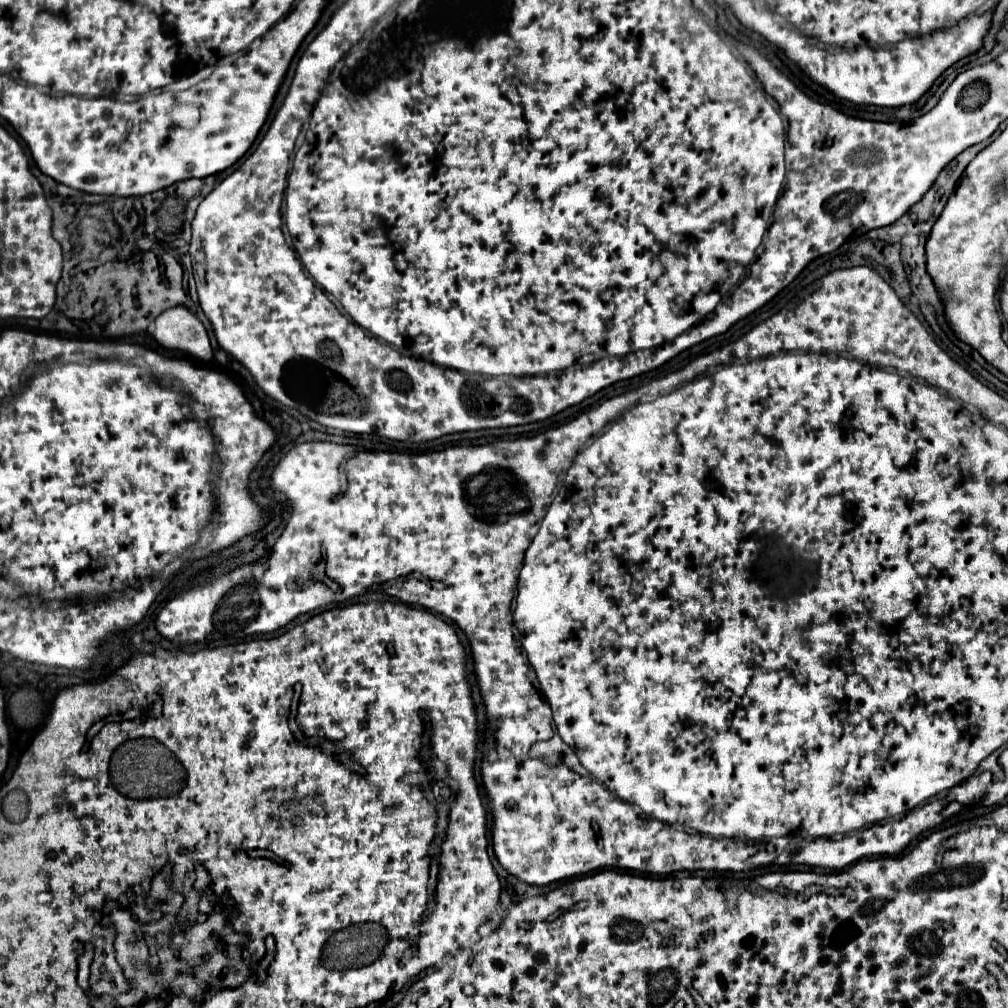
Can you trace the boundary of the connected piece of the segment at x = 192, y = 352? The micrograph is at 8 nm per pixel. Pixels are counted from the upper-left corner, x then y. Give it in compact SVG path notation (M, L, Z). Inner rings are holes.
M174 306L156 318L154 338L166 350L184 352L200 362L212 360L212 346L204 324L186 308Z

